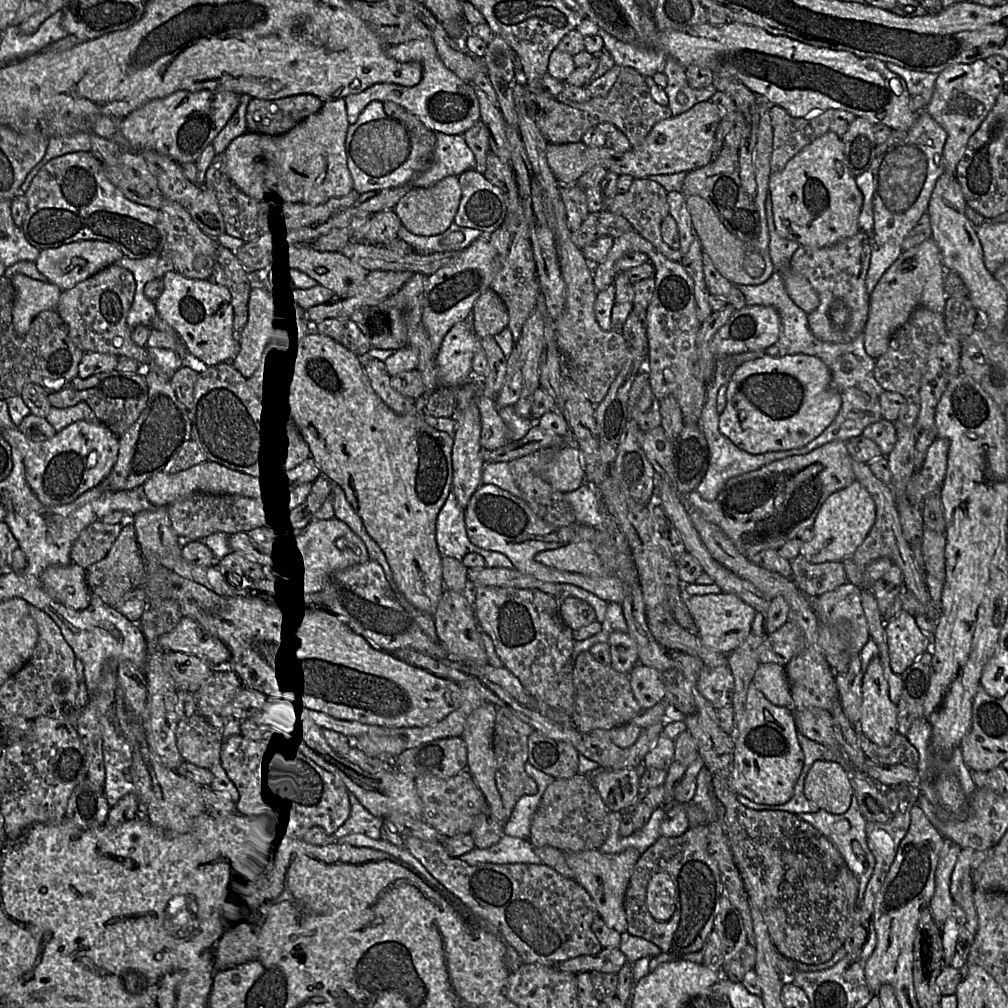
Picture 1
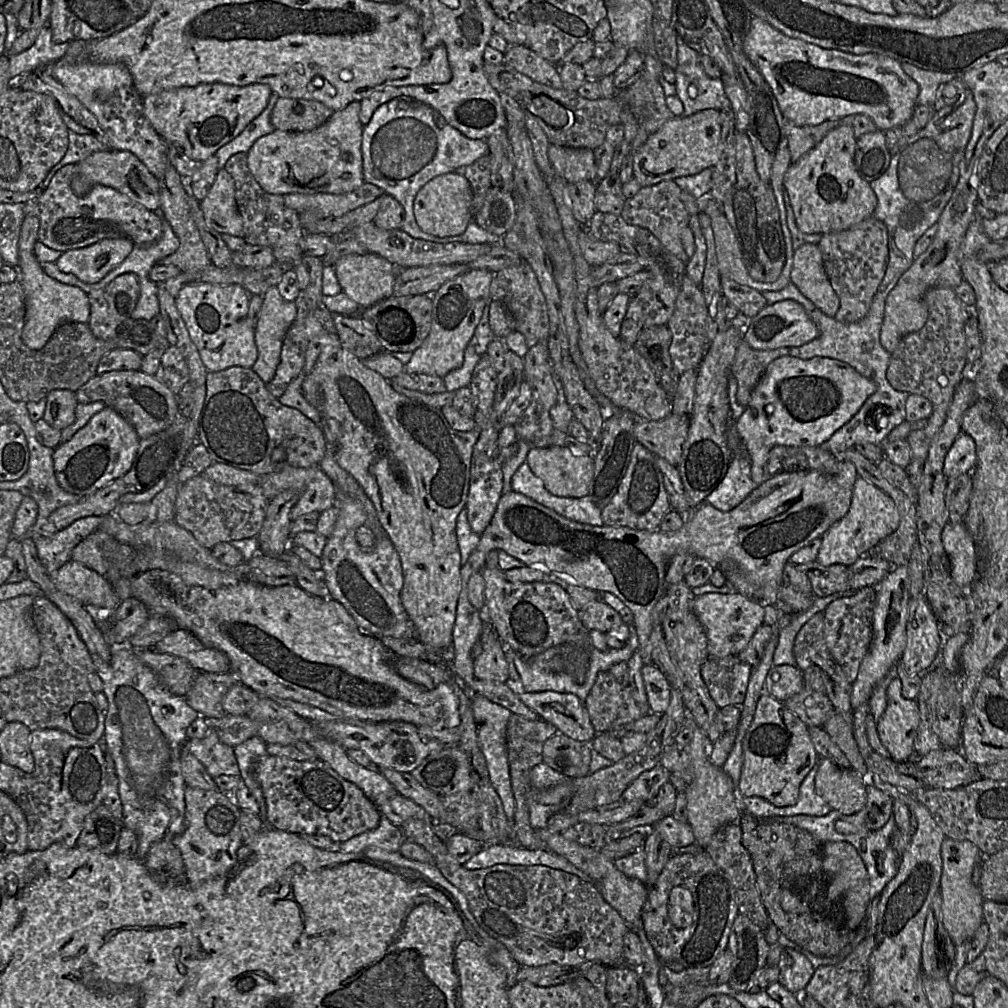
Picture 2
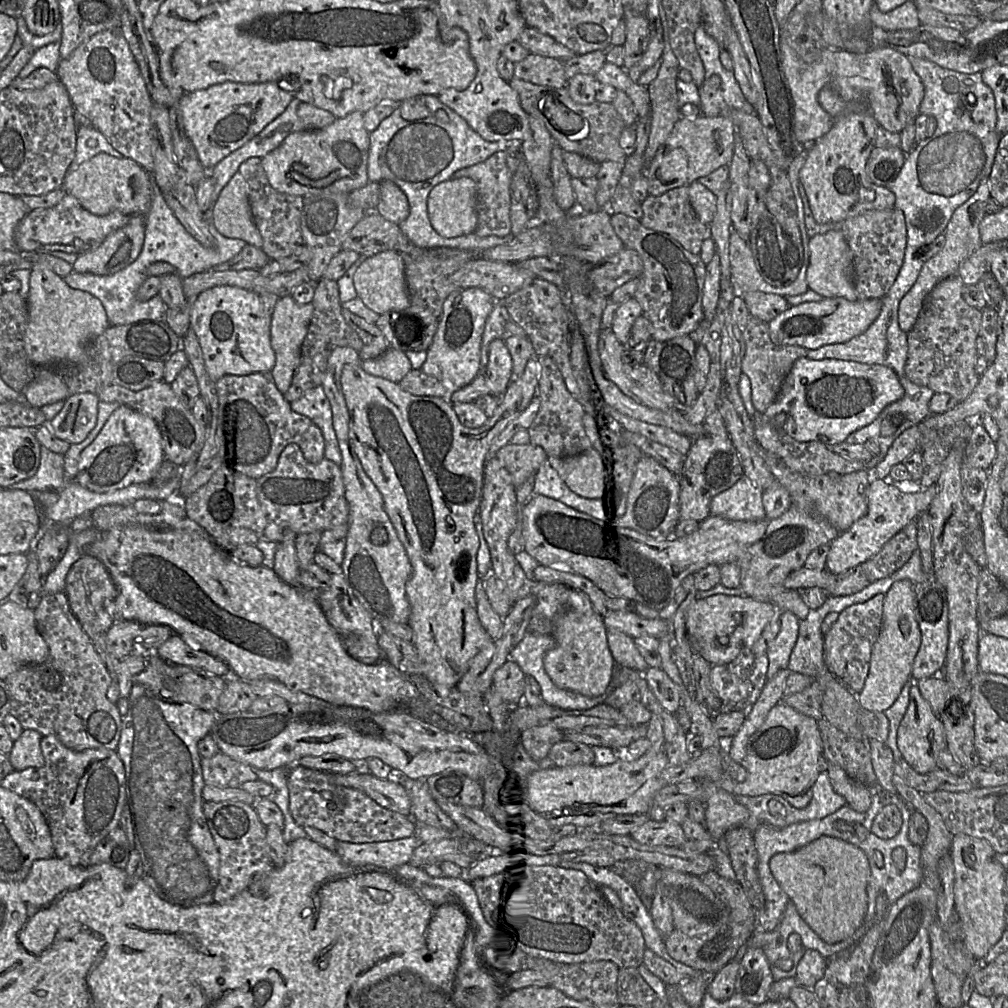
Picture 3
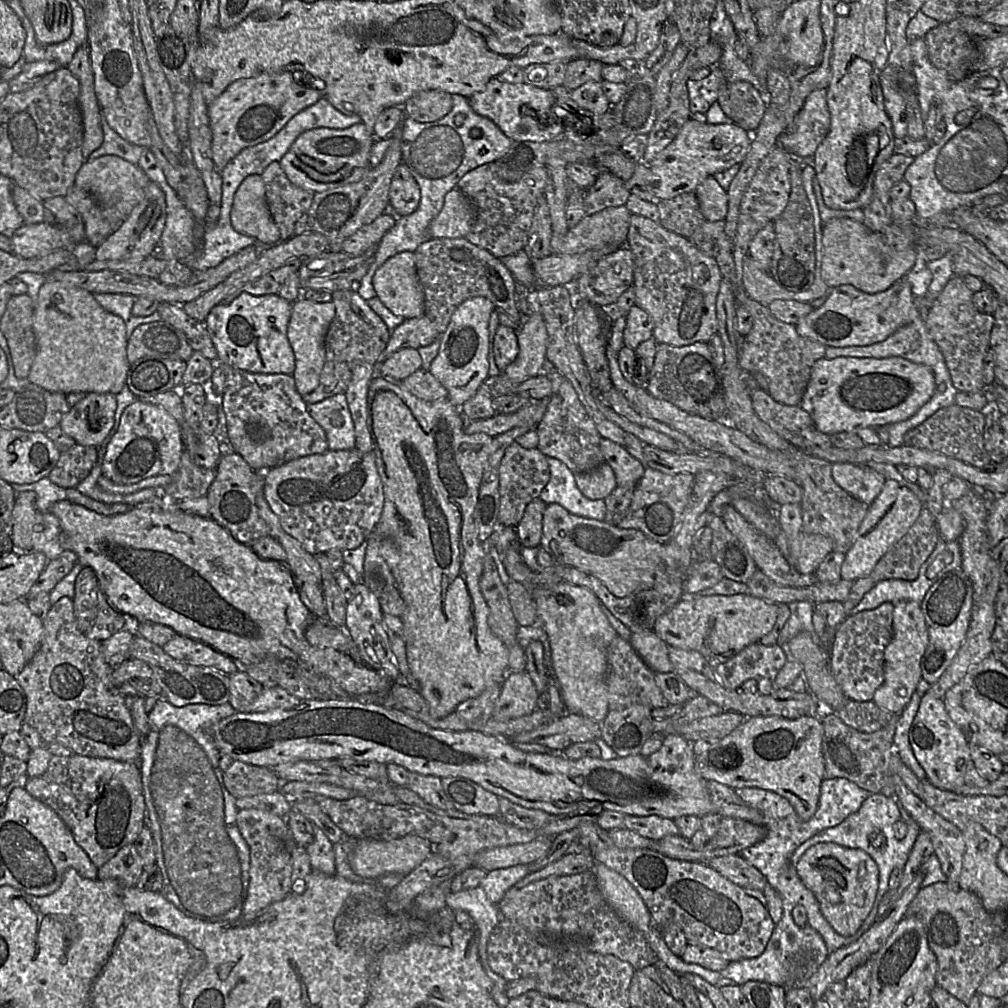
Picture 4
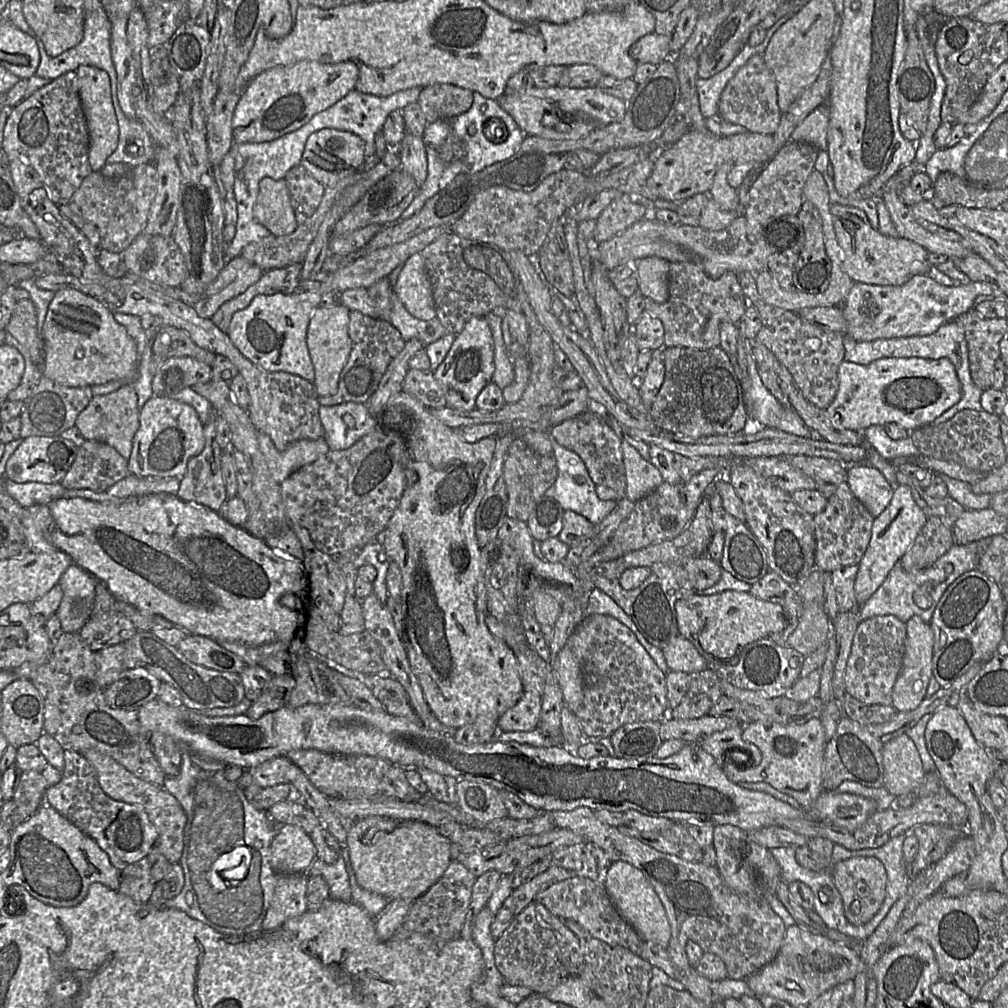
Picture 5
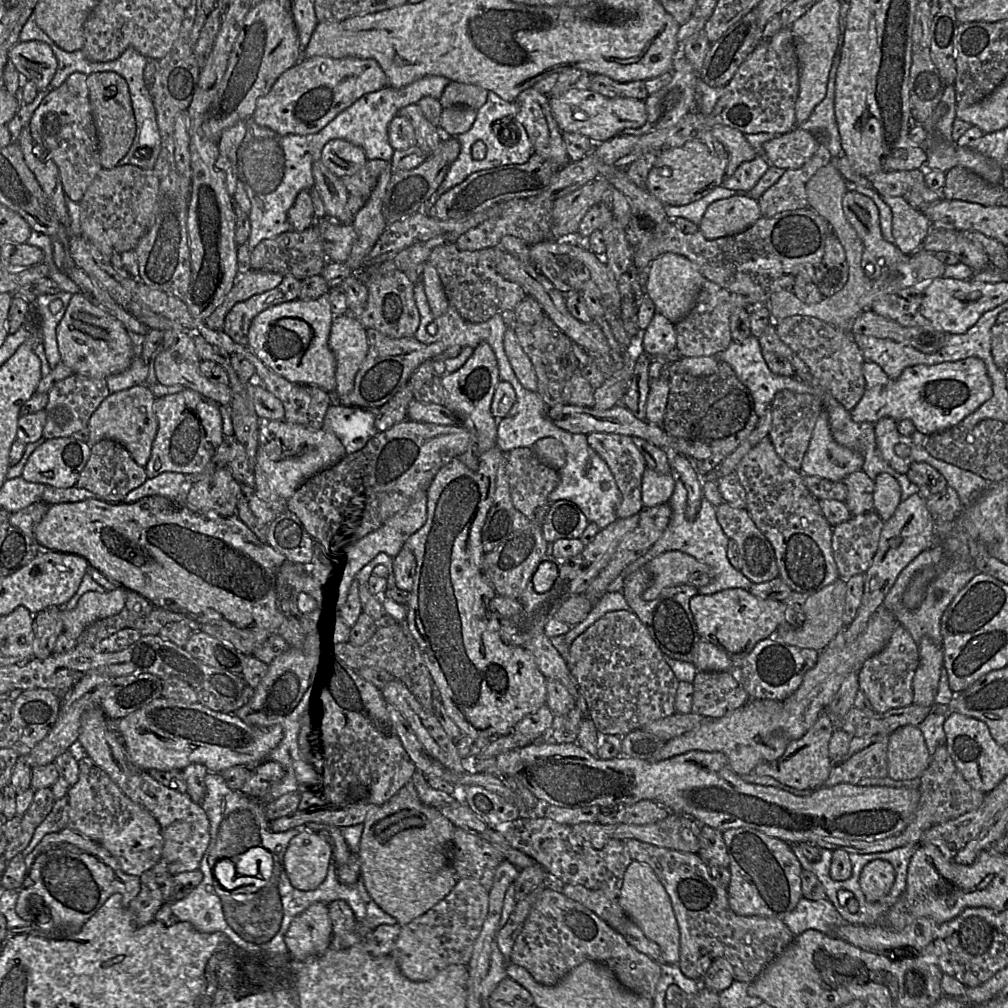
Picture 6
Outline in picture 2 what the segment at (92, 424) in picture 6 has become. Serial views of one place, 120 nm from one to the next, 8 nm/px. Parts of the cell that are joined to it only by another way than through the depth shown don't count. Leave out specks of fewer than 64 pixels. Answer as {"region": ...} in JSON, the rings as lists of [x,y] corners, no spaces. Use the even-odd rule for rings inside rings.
{"region":[[[53,390],[45,398],[43,420],[61,431],[74,422],[77,405],[78,401],[74,391]]]}

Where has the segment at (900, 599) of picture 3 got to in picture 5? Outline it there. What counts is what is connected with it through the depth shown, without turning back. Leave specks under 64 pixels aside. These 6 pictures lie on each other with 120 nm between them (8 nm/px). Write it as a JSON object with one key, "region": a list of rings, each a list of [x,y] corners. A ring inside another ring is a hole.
{"region":[[[913,616],[905,625],[907,627],[907,638],[903,663],[892,693],[892,706],[898,712],[916,709],[927,697],[929,682],[934,678],[932,670],[934,633],[932,628],[919,616]]]}

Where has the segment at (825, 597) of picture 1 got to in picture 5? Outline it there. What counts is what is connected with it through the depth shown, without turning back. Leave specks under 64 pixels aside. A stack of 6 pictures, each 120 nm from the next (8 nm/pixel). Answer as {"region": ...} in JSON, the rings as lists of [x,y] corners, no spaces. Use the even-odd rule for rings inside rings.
{"region":[[[894,615],[861,620],[853,637],[845,670],[845,691],[866,704],[892,705],[892,693],[902,668],[907,627]]]}

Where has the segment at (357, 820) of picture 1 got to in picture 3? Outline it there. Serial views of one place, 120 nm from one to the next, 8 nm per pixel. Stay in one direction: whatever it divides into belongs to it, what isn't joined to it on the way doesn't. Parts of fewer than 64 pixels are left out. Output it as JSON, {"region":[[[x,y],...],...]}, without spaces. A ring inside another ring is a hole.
{"region":[[[415,835],[374,843],[338,841],[334,852],[354,867],[376,866],[393,871],[398,866],[409,863],[415,849],[422,844]]]}

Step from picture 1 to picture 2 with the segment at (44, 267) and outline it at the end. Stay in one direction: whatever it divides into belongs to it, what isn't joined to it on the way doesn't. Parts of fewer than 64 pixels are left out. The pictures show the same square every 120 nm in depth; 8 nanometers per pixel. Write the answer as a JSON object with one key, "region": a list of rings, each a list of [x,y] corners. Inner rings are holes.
{"region":[[[125,238],[103,239],[90,246],[62,252],[55,264],[84,283],[96,283],[120,265],[134,248]]]}

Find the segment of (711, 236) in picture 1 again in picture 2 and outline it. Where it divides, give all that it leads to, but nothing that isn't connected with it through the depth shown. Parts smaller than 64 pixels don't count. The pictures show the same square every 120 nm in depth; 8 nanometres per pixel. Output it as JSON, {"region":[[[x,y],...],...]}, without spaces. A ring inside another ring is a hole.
{"region":[[[710,194],[699,198],[700,212],[710,217],[715,243],[717,266],[721,276],[758,291],[777,291],[790,283],[791,261],[788,261],[781,275],[774,282],[760,282],[753,279],[743,260],[744,246],[738,243],[737,237],[723,213],[717,208]]]}

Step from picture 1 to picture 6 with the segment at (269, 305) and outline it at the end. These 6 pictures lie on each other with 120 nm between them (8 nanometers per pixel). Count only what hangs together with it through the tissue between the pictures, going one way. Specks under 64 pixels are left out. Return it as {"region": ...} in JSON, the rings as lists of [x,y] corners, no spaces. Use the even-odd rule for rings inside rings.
{"region":[[[347,312],[332,320],[329,347],[336,360],[334,400],[348,394],[368,352],[366,329],[358,317]]]}

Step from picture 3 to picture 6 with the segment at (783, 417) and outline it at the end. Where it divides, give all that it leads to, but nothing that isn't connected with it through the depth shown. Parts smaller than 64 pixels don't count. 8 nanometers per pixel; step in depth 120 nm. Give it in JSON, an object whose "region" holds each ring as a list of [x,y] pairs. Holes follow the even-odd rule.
{"region":[[[975,357],[935,365],[910,366],[905,368],[896,379],[890,378],[882,367],[874,362],[864,362],[862,371],[865,378],[865,391],[861,400],[849,411],[851,419],[855,422],[875,424],[887,417],[897,421],[909,419],[914,423],[916,431],[930,435],[961,423],[993,395],[987,366],[983,360]]]}

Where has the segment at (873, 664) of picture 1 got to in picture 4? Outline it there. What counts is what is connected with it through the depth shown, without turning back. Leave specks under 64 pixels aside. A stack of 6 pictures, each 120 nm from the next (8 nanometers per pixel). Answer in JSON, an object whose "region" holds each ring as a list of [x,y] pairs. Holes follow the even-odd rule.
{"region":[[[928,691],[922,695],[918,712],[909,731],[909,742],[914,755],[927,774],[927,780],[935,787],[956,792],[965,783],[965,774],[972,764],[972,747],[961,728],[950,718],[943,699],[934,697]]]}

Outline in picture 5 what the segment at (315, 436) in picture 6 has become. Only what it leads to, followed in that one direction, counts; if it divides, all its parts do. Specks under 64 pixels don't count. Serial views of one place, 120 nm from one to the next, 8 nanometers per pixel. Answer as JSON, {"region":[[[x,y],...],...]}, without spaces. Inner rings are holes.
{"region":[[[258,432],[257,435],[259,449],[267,468],[279,485],[293,472],[316,461],[331,450],[324,437],[317,440],[298,440],[285,450],[279,451],[267,434]]]}

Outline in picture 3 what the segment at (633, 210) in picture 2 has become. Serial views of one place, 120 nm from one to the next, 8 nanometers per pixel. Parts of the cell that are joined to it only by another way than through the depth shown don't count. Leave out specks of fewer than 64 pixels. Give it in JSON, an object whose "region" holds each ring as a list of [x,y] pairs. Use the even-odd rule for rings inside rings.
{"region":[[[688,186],[673,188],[659,196],[648,195],[641,206],[643,216],[639,221],[642,225],[669,234],[693,254],[699,254],[703,241],[712,238],[709,225],[699,220],[690,204]]]}

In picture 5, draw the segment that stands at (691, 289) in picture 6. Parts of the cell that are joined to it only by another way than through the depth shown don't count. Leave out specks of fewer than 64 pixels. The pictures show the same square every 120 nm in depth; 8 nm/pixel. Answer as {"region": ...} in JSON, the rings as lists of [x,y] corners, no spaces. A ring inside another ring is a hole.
{"region":[[[657,256],[645,257],[638,261],[638,287],[645,297],[658,303],[667,301],[669,265],[668,260]]]}

